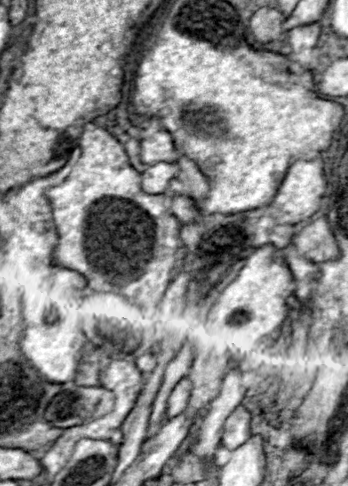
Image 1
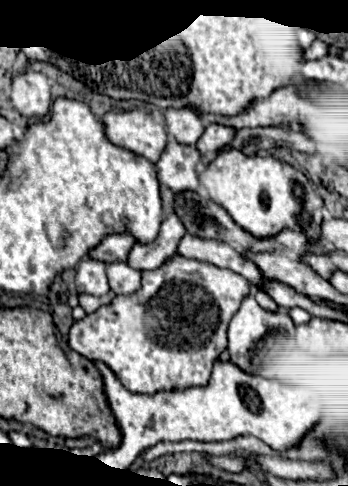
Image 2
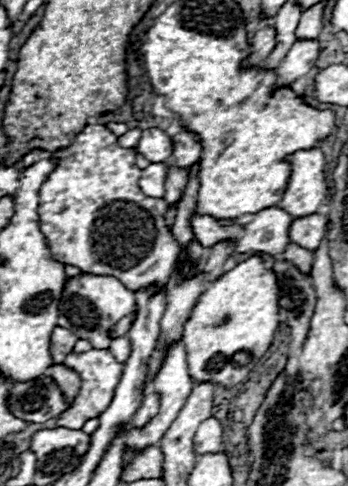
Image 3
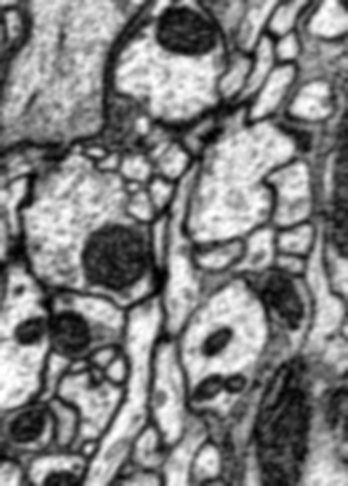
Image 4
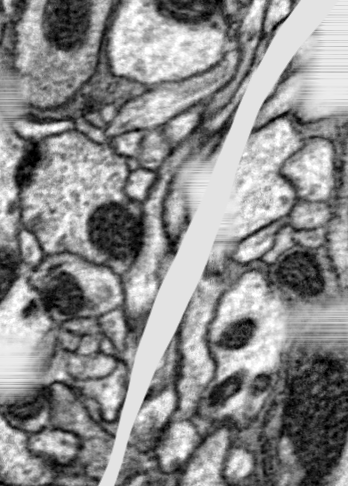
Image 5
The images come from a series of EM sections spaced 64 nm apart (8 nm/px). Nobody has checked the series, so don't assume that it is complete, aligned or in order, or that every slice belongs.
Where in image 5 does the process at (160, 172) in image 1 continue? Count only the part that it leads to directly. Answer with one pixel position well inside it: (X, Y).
(137, 188)

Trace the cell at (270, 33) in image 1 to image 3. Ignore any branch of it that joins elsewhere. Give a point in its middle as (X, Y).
(263, 44)

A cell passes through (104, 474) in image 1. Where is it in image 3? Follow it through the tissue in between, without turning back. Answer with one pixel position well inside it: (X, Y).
(59, 451)

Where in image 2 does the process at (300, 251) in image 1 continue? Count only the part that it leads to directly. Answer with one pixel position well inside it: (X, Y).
(186, 124)

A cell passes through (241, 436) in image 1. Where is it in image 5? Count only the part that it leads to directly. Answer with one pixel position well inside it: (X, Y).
(241, 464)

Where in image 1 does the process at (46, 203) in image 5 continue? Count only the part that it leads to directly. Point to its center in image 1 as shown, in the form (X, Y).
(124, 240)

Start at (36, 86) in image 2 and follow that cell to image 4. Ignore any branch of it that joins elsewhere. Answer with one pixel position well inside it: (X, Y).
(315, 102)

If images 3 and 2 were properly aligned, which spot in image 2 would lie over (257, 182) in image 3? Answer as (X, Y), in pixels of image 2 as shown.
(126, 181)

